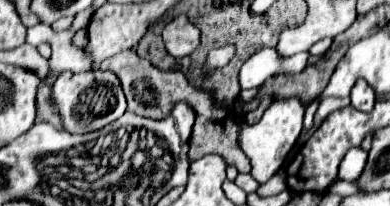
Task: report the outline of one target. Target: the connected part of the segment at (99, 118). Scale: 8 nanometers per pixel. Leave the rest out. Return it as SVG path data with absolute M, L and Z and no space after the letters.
M89 70L89 72L63 72L53 84L53 98L55 106L61 114L63 128L73 134L87 134L93 130L101 130L103 126L111 124L115 118L123 116L127 110L127 102L121 90L121 82L117 74L103 72L103 70Z

